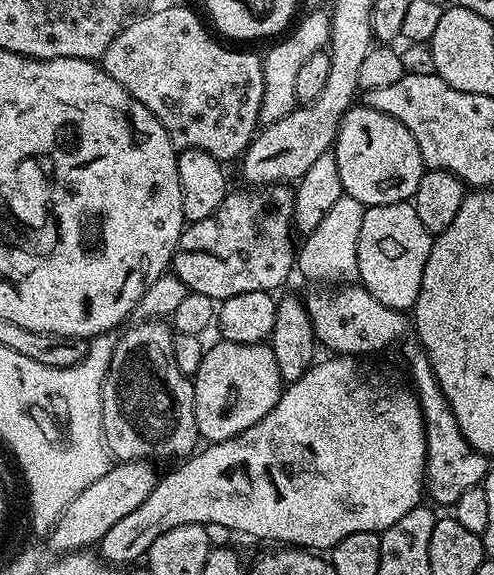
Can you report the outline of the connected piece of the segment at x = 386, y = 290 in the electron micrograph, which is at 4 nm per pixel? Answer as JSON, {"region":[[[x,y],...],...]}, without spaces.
{"region":[[[402,200],[364,207],[361,234],[357,234],[358,283],[373,294],[381,306],[414,309],[421,290],[421,274],[425,274],[425,262],[429,262],[432,239],[432,232],[425,230],[421,218],[417,218],[414,203]]]}

